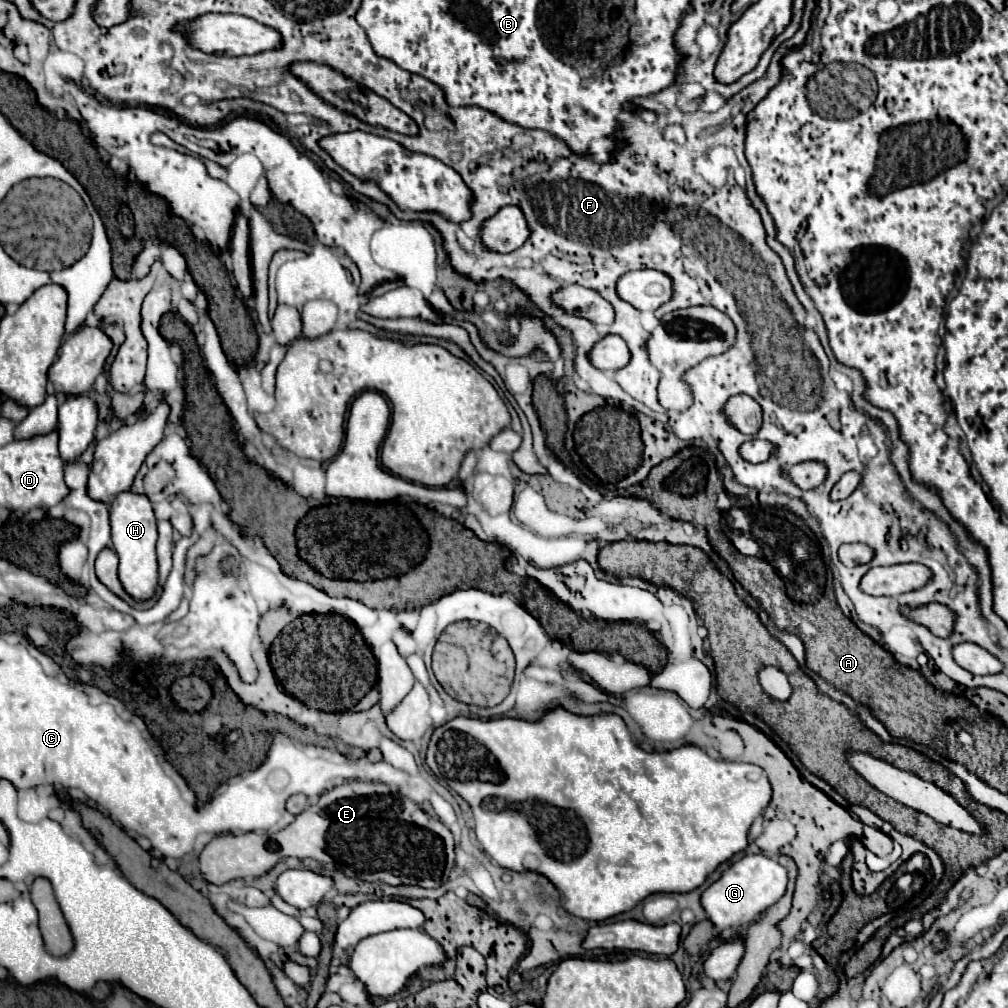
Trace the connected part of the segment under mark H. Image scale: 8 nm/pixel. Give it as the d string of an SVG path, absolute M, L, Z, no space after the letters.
M130 490L120 492L110 506L110 524L112 524L112 544L118 552L120 566L118 576L126 592L136 600L146 600L154 594L158 584L158 564L156 564L156 518L154 508L148 496L134 494Z

